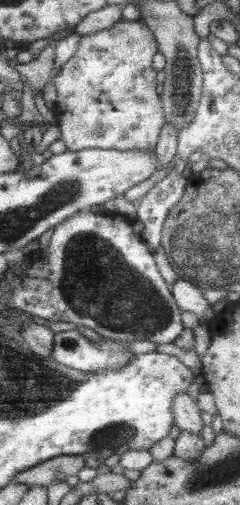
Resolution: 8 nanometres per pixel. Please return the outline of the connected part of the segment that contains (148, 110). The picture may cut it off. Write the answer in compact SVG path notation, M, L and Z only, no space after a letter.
M120 20L110 29L81 35L76 55L66 63L56 78L60 113L59 124L62 138L70 151L102 148L154 151L159 140L161 127L167 122L162 107L161 95L156 91L156 70L152 68L152 57L158 53L158 44L151 29L136 21Z

